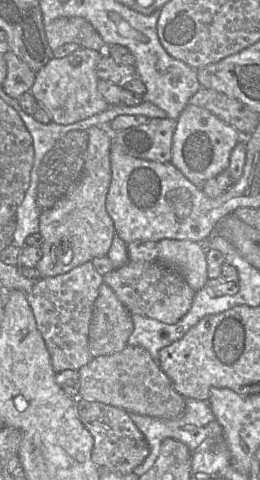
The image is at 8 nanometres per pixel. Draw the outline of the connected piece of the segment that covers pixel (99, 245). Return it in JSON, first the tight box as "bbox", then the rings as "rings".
{"bbox":[35,126,116,278],"rings":[[[96,126],[86,132],[88,146],[81,179],[52,208],[42,211],[39,217],[43,256],[35,268],[40,278],[65,274],[86,262],[92,262],[94,258],[106,256],[116,235],[114,222],[106,210],[106,197],[111,183],[111,135],[106,128]]]}

